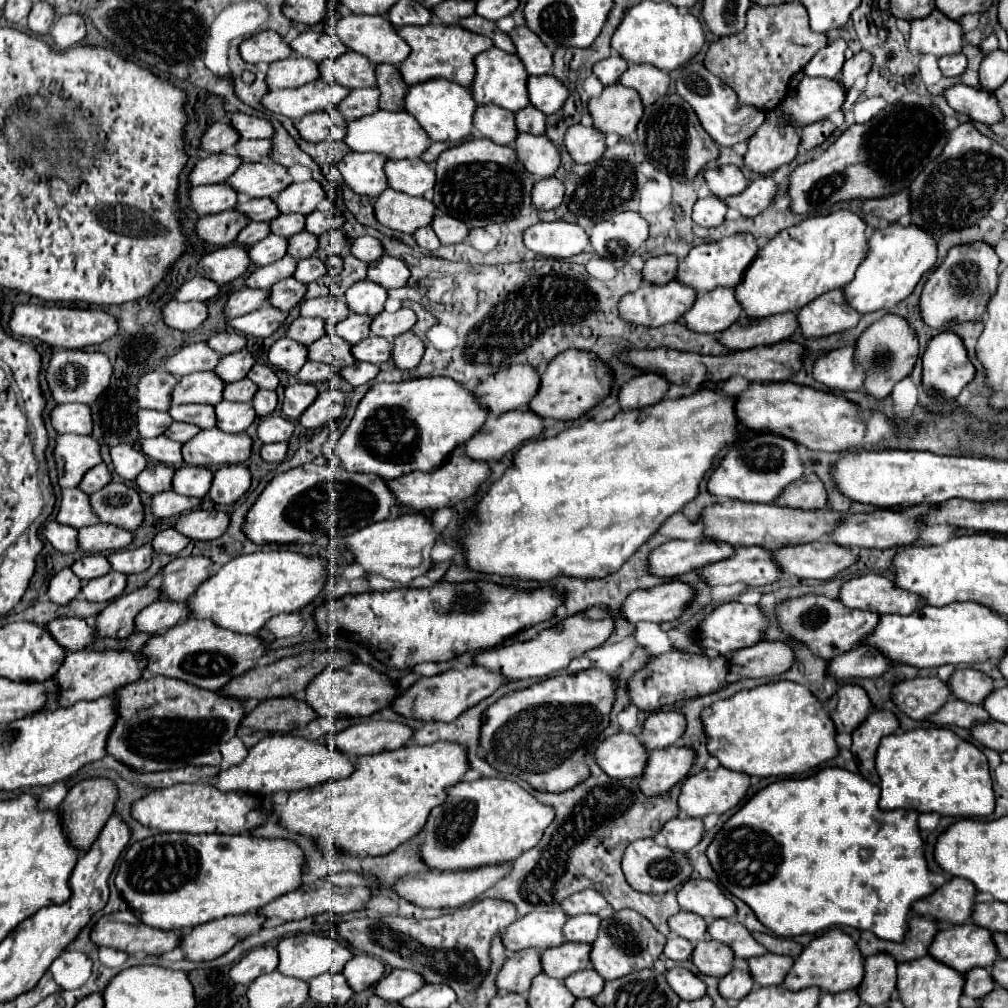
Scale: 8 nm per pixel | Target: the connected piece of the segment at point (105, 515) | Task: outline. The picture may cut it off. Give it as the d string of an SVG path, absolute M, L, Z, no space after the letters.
M110 482L110 486L90 496L90 504L94 506L94 512L100 516L100 522L106 522L106 524L114 524L134 532L144 522L144 504L142 504L140 492L132 486L126 486L124 482Z

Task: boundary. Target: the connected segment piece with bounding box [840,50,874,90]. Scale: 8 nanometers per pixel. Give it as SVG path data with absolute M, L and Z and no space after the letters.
M860 50L856 56L852 56L848 62L844 62L844 68L842 68L842 82L844 82L844 88L848 90L852 86L852 82L858 78L858 76L864 76L870 72L872 68L872 54L866 54L866 50Z

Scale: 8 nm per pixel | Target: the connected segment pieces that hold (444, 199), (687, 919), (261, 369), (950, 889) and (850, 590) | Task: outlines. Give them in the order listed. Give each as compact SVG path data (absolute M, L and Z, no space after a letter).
M472 138L454 148L448 148L436 160L436 186L434 186L434 204L438 210L454 218L462 218L462 222L470 226L486 226L496 216L516 216L522 208L530 208L530 194L534 188L534 174L522 168L516 158L516 150L512 146L498 146L488 138Z
M682 910L682 912L674 914L672 918L668 918L668 924L670 924L670 928L678 936L690 940L692 944L708 938L708 924L698 914L692 914L692 912L684 912Z
M254 364L250 374L252 382L258 386L258 388L266 388L266 390L276 390L280 380L276 376L276 372L270 368L270 366L262 366L262 364Z
M952 878L940 886L934 894L914 902L914 912L922 916L932 916L938 922L966 924L974 912L976 888L966 878Z
M866 574L860 578L852 578L842 584L840 588L840 602L850 608L860 608L860 610L872 610L878 614L912 614L918 606L926 604L922 596L912 594L908 590L902 590L896 586L892 580L876 574Z

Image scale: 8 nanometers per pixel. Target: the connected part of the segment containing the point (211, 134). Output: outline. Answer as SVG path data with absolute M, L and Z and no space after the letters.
M216 122L206 130L200 148L218 154L230 150L238 140L238 132L234 130L234 126L230 126L230 122Z

